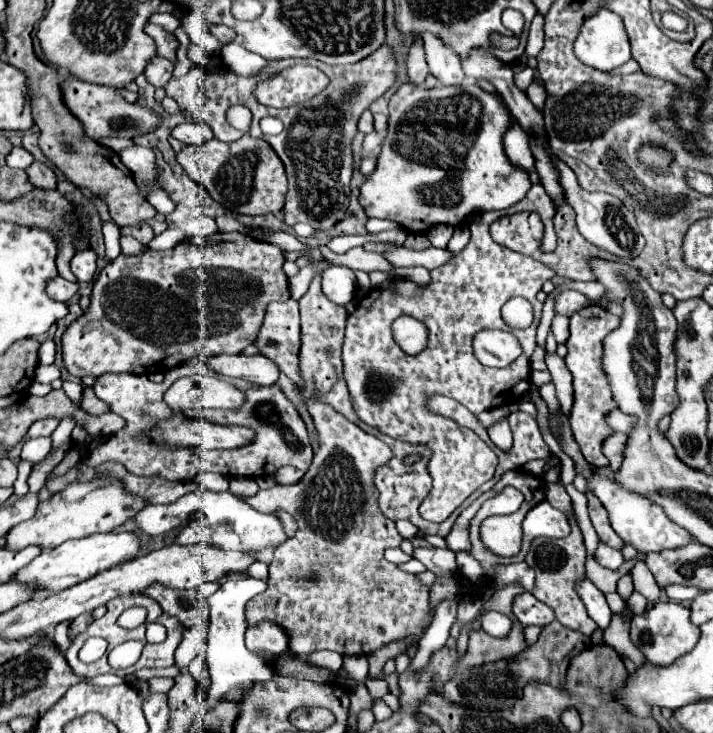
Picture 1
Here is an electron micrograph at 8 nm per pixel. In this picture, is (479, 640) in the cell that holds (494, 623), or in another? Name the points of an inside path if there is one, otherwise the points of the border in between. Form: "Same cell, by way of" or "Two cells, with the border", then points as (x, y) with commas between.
Two cells, with the border (481, 630), (487, 631), (490, 635), (493, 635), (494, 637), (502, 638), (510, 634), (510, 631), (513, 629), (514, 621)

